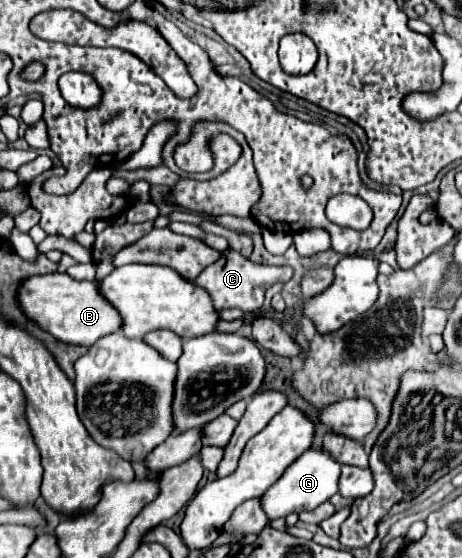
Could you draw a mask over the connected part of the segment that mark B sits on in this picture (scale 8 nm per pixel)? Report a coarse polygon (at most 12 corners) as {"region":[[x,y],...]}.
{"region":[[34,275],[16,299],[62,343],[90,347],[120,331],[94,281]]}

